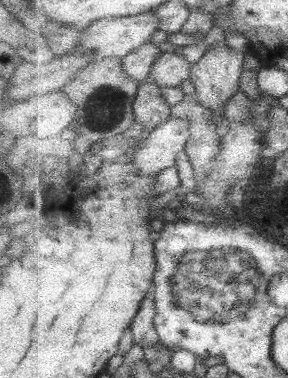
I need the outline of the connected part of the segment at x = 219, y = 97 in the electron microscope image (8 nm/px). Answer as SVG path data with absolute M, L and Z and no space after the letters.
M223 40L221 43L212 45L202 59L192 66L191 79L197 87L197 96L207 108L213 111L213 124L215 126L219 122L229 123L225 116L225 108L227 108L225 104L231 102L231 99L238 92L242 92L240 80L244 74L244 64L246 64L246 53L234 50L226 40Z

